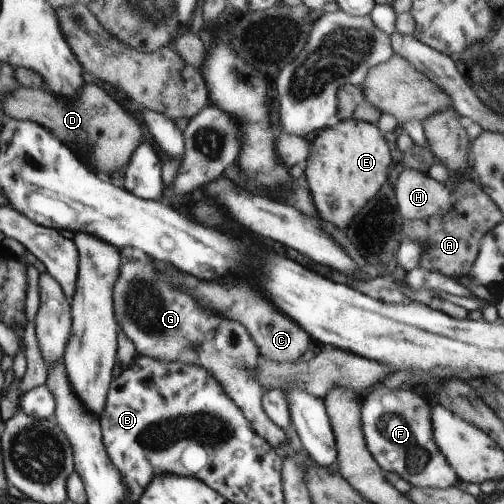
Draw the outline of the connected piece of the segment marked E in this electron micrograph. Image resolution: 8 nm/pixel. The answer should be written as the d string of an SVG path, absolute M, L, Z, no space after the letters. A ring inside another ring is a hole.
M343 119L338 120L332 127L325 128L310 141L304 174L305 187L311 192L312 202L315 202L317 210L327 220L343 222L343 218L353 218L355 212L371 196L375 196L385 182L391 162L385 140L381 138L373 123ZM333 200L339 204L339 208L331 206Z

